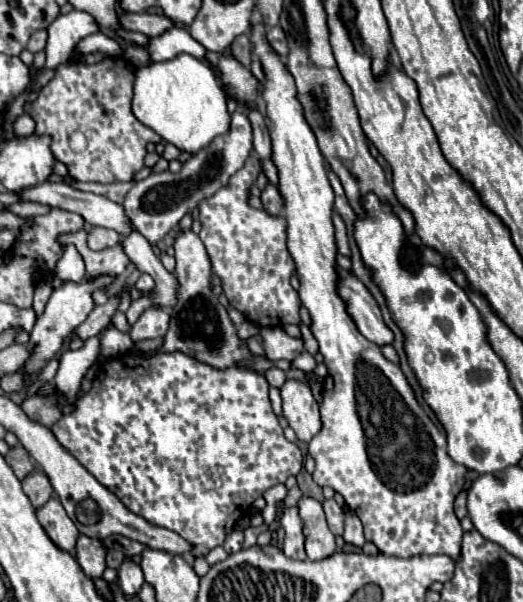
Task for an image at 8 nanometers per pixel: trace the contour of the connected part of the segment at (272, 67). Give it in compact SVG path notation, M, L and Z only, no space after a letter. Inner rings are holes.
M256 20L250 24L250 42L252 52L260 58L264 70L262 98L266 102L266 118L272 138L272 162L278 168L278 188L284 198L286 210L286 234L288 250L296 262L296 272L300 278L300 300L312 316L312 334L318 340L320 354L328 368L322 390L322 430L310 440L310 454L316 460L316 470L312 474L318 486L332 486L338 494L344 496L348 508L364 524L366 540L374 542L380 552L388 556L414 556L414 554L446 554L454 560L460 558L462 528L460 520L454 516L454 498L458 496L466 468L456 464L446 452L446 434L426 416L420 408L412 388L408 386L404 374L396 364L386 360L380 348L374 342L368 342L352 322L346 312L344 302L336 294L336 244L334 244L334 226L332 226L332 202L334 192L326 176L324 156L316 144L312 128L308 126L300 100L296 98L296 86L288 68L274 52L266 38L264 22Z

